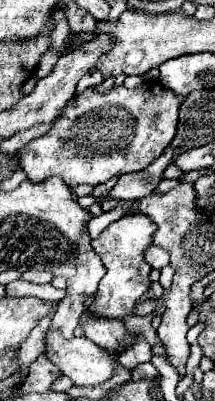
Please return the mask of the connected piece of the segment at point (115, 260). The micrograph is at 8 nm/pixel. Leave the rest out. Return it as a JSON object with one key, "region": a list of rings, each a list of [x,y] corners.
{"region":[[[127,214],[127,216],[119,218],[117,222],[113,222],[111,226],[107,226],[103,230],[103,234],[97,240],[93,240],[93,250],[101,258],[101,262],[105,264],[107,274],[99,282],[99,288],[95,292],[95,300],[85,310],[89,316],[123,320],[125,316],[135,314],[137,306],[143,302],[141,298],[151,288],[151,280],[149,280],[151,266],[147,266],[145,258],[143,258],[143,250],[151,244],[151,236],[155,230],[157,230],[157,226],[151,218],[147,218],[143,214],[141,216]]]}

